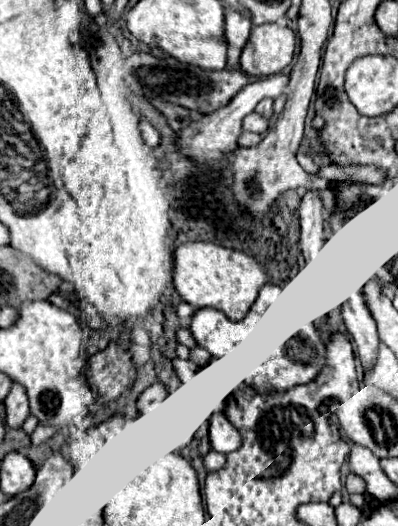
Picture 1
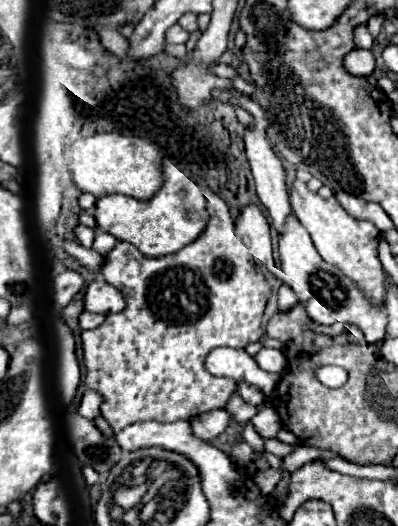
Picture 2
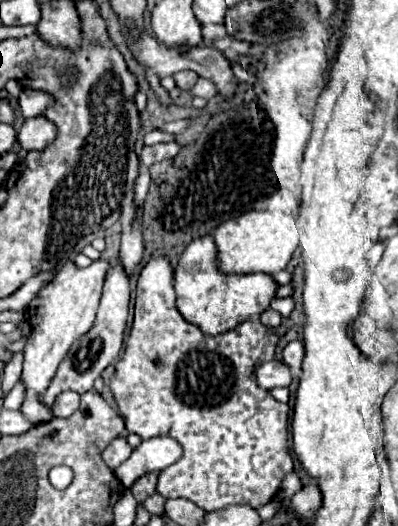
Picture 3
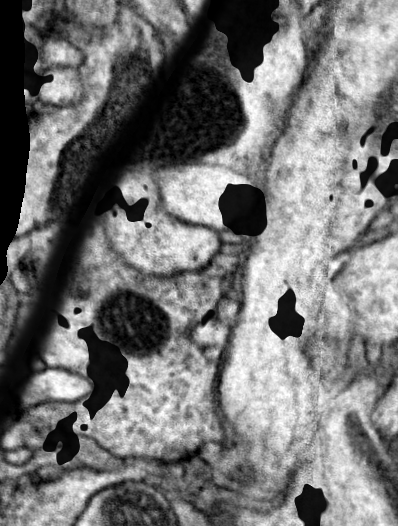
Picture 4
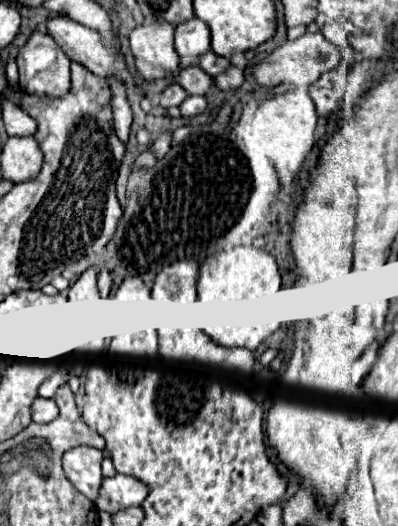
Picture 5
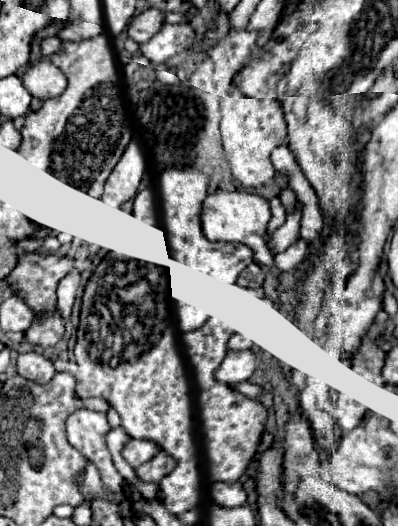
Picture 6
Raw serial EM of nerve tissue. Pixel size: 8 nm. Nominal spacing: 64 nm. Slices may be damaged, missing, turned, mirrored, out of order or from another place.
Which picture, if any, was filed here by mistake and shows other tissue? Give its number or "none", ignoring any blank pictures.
none

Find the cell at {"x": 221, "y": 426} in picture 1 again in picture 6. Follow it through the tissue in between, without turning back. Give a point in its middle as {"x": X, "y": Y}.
{"x": 238, "y": 367}

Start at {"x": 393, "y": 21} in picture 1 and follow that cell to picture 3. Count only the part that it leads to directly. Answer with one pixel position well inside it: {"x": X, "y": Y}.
{"x": 60, "y": 26}

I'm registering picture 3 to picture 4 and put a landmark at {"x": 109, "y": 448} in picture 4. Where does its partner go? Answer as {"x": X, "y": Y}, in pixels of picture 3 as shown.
{"x": 204, "y": 505}

